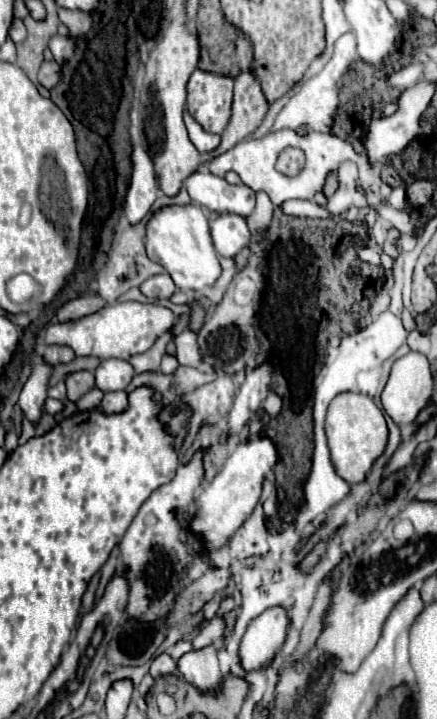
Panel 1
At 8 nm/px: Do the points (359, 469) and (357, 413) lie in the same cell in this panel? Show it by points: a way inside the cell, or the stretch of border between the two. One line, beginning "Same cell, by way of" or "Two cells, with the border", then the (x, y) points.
Same cell, by way of (358, 441)

